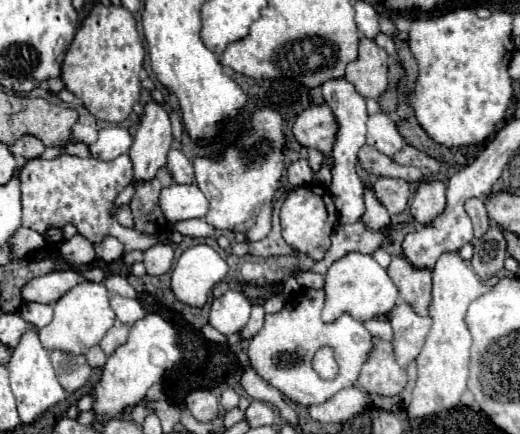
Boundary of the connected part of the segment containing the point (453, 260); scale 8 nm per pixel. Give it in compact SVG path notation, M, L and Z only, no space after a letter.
M448 252L438 258L432 268L432 328L426 336L422 352L418 356L418 378L412 390L412 402L406 408L410 418L424 418L444 410L452 410L460 404L460 396L468 382L468 360L470 360L470 332L464 322L468 304L480 294L488 292L488 286L472 272L470 264L460 258L458 252Z

